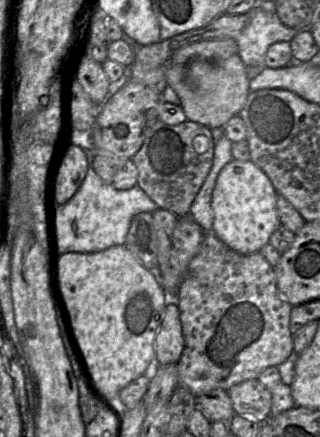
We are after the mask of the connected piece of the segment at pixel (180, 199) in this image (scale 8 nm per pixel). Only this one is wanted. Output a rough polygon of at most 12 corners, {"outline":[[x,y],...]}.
{"outline":[[158,120],[132,157],[137,185],[188,216],[211,170],[212,130]]}

